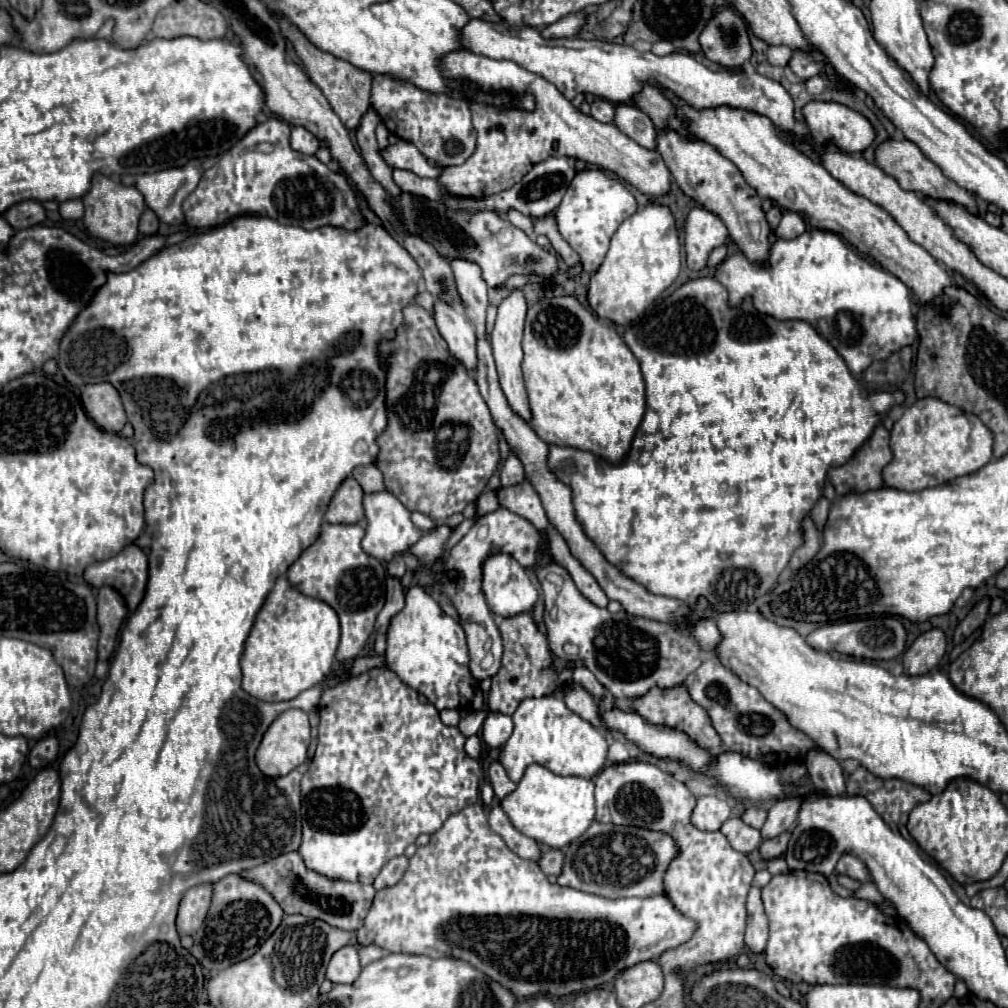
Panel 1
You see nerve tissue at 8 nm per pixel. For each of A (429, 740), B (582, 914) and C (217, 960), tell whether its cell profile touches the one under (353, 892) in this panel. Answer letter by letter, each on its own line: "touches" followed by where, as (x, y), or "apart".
A: touches (329, 877)
B: touches (367, 912)
C: touches (265, 889)

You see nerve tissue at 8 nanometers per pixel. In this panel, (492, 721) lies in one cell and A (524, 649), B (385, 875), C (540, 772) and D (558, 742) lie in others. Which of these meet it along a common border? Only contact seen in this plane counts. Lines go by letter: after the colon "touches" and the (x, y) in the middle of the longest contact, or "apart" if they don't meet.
A: touches (501, 712)
B: apart
C: apart
D: touches (511, 732)

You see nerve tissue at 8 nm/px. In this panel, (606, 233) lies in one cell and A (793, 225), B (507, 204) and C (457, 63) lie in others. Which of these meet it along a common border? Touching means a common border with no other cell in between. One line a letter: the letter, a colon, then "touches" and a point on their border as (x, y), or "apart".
A: apart
B: touches (565, 192)
C: touches (615, 175)

